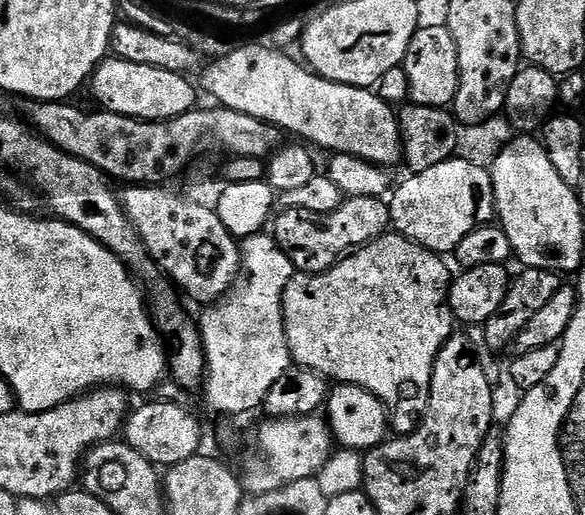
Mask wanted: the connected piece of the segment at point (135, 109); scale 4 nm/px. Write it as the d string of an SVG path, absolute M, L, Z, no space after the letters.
M105 59L90 78L90 89L110 113L137 117L145 121L167 121L193 110L196 91L185 74L147 67L138 63Z

